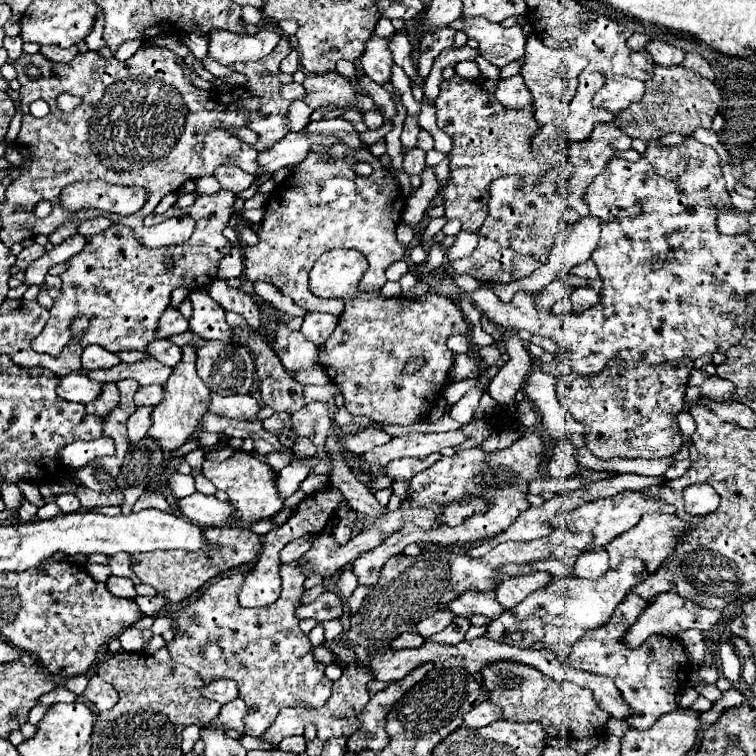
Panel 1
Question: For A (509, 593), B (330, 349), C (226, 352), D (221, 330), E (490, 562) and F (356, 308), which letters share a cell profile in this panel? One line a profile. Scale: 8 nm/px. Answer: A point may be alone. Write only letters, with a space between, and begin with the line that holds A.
A
B F
C
D
E

